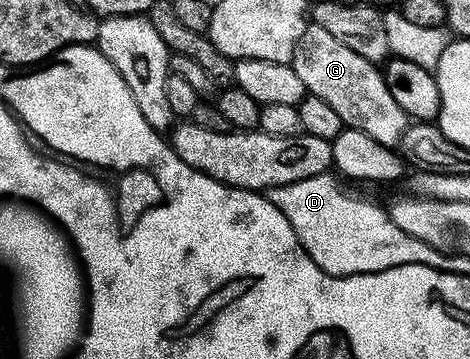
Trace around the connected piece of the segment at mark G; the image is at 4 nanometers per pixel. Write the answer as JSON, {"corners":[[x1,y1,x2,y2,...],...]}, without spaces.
{"corners":[[313,23,304,30,302,39,298,39,290,63,294,67,294,71,298,71,298,79,302,79,305,90,311,96,323,99,343,119,347,128,366,131,366,135,370,135,370,139,374,139,383,145,399,146,402,135,408,130,410,118,404,114,402,107,398,107,394,95,390,95,390,91,384,82,384,74,375,64,368,62,357,52,352,51,346,43,334,39,334,36,330,35,325,28]]}

